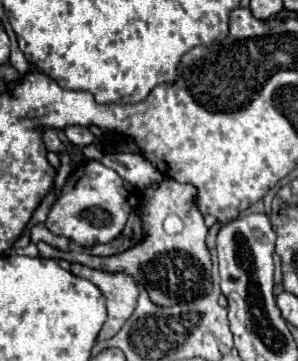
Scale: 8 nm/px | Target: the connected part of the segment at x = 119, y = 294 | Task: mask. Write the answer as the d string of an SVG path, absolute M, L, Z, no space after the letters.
M72 264L70 272L76 276L84 276L86 280L92 280L96 284L104 298L106 298L106 308L108 308L108 320L102 326L98 340L108 340L118 330L124 326L124 322L132 316L136 308L136 298L138 298L138 284L130 278L130 284L126 284L124 274L108 274L102 270L94 270L82 264Z

